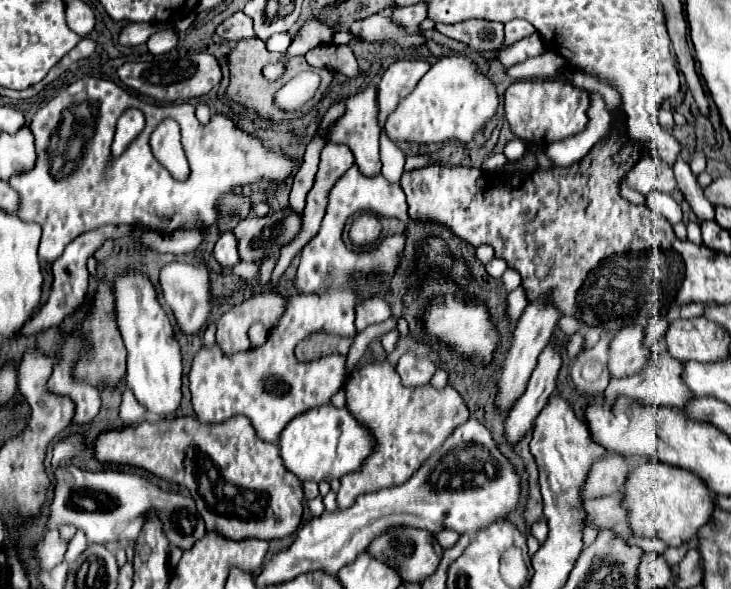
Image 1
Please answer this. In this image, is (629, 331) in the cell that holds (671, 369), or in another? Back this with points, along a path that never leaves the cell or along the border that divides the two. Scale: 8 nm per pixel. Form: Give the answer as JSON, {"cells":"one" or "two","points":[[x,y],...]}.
{"cells":"two","points":[[611,377],[625,378],[626,376],[631,376],[635,373],[641,372],[644,369],[644,366],[647,364],[649,357],[651,356],[651,347]]}

